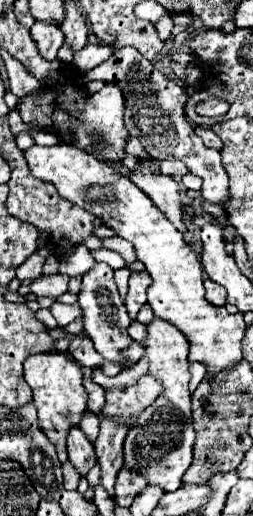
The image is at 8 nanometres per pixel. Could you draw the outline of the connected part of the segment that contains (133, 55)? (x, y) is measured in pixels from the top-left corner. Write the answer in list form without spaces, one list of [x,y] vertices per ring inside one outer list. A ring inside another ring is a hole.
[[[119,48],[111,54],[109,60],[93,68],[91,72],[83,74],[75,79],[78,86],[90,81],[103,80],[103,82],[115,82],[125,96],[125,128],[131,136],[139,138],[143,148],[151,152],[151,158],[155,160],[181,160],[189,168],[191,174],[201,176],[203,180],[203,198],[213,204],[223,204],[227,200],[227,172],[221,164],[221,154],[213,148],[207,148],[203,140],[195,134],[193,126],[185,118],[185,102],[187,102],[187,90],[181,82],[169,80],[165,74],[161,74],[143,54],[139,54],[135,48]]]

